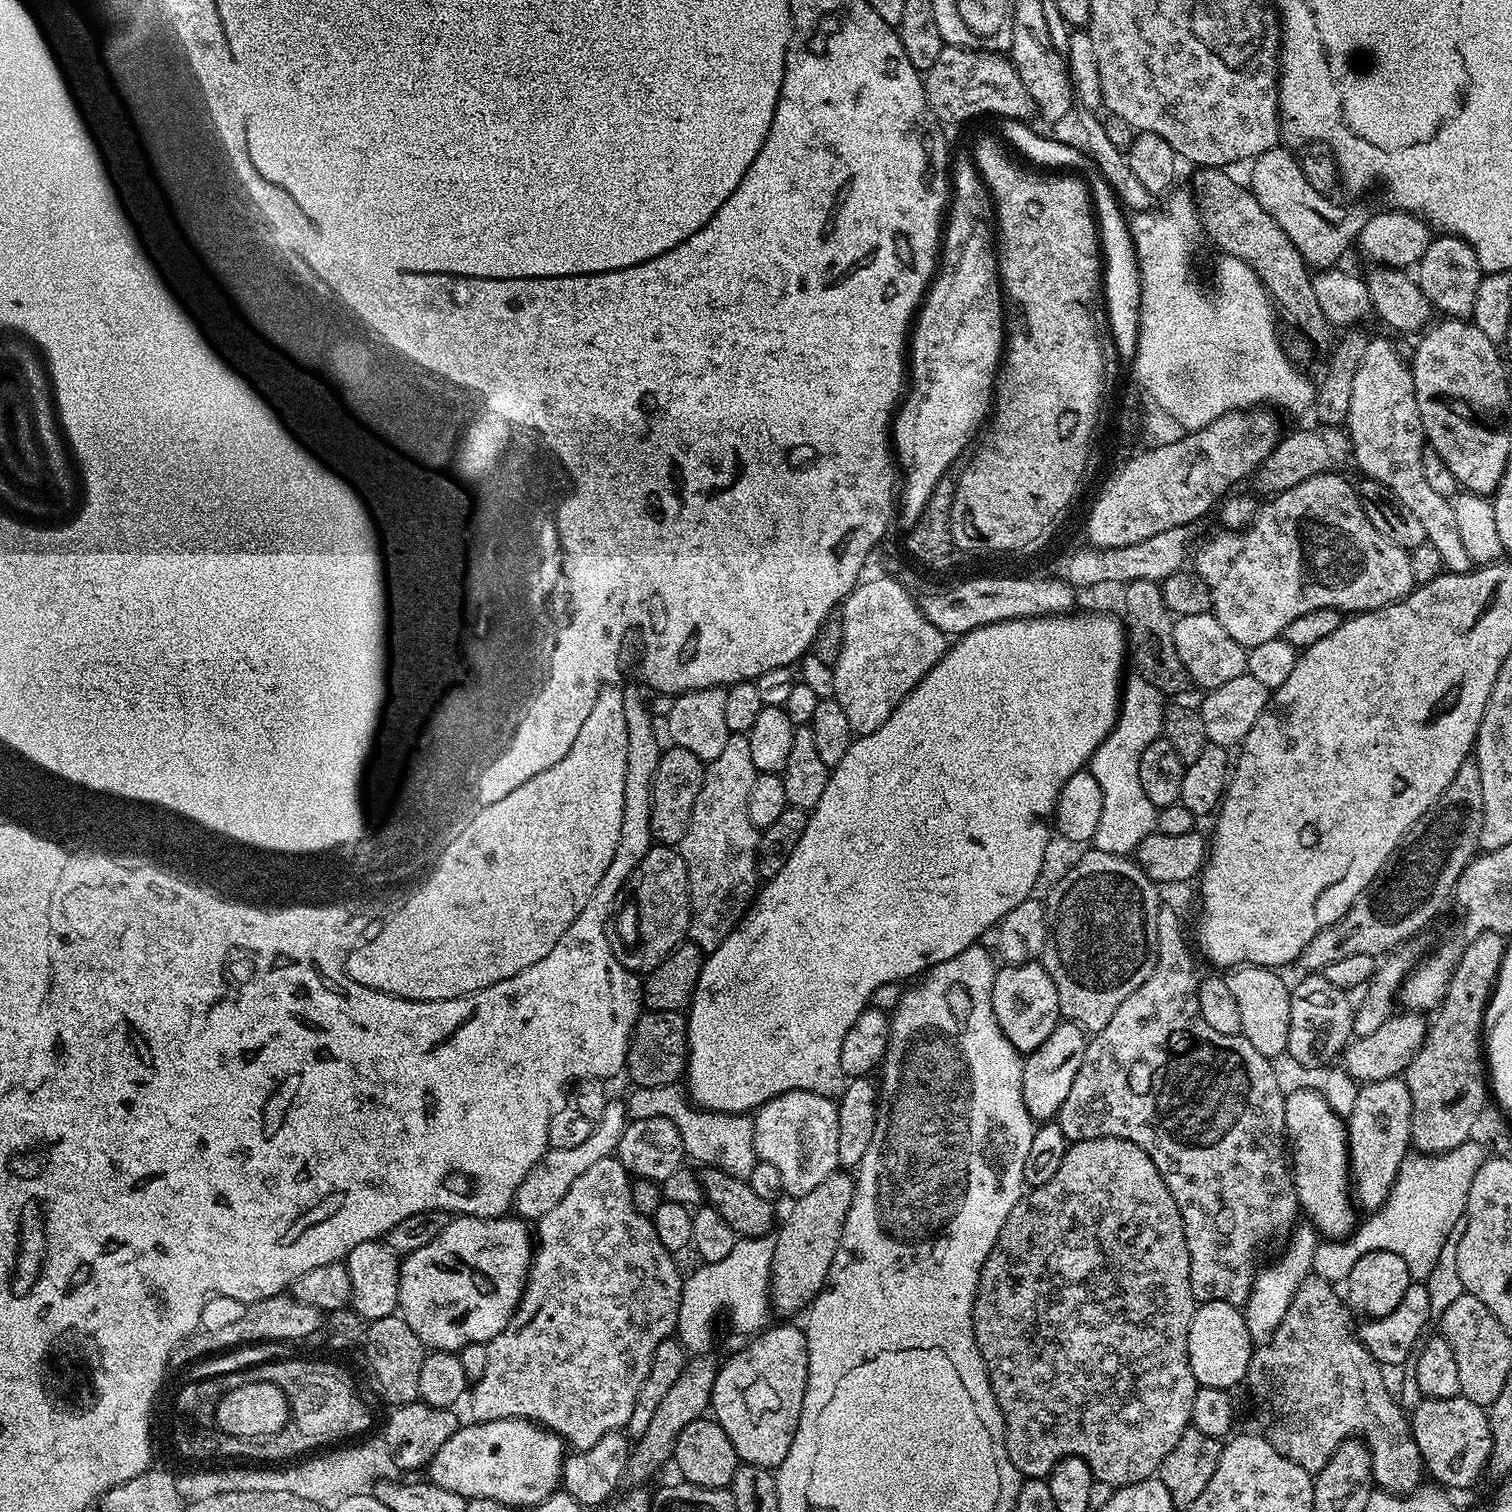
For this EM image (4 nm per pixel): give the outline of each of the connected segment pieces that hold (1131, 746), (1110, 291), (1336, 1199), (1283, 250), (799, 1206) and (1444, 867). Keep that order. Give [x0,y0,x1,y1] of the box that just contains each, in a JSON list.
[[1090,674,1165,856],[1086,169,1140,356],[1284,1087,1357,1241],[1190,168,1334,349],[770,1170,856,1318],[1298,762,1482,974]]

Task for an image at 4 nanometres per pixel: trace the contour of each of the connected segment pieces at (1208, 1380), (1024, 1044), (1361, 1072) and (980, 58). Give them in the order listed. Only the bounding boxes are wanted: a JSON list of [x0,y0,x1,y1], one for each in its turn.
[[1186,1302,1254,1390],[992,962,1062,1054],[1342,1010,1430,1085],[922,46,1034,122]]

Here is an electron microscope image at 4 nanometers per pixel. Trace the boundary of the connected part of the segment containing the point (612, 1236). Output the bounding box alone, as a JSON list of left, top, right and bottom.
[470,1155,684,1450]

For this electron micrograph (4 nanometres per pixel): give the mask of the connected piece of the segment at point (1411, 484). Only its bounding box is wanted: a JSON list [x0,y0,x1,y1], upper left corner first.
[1346,339,1474,572]

